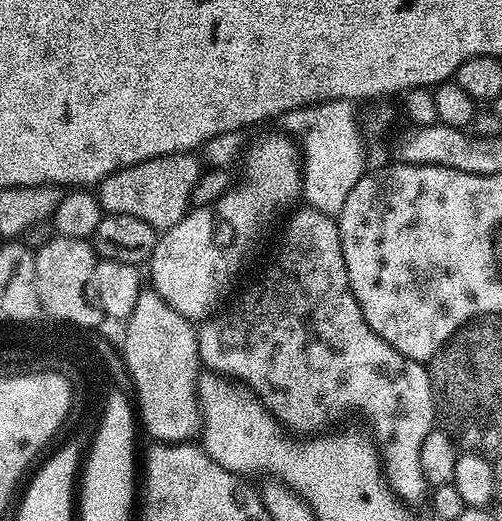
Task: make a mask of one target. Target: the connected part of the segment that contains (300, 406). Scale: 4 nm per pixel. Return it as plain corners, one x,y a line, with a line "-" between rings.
311,208
303,209
285,224
284,235
280,238
280,247
276,250
276,259
265,268
264,275
253,286
246,287
237,296
233,306
225,305
219,312
199,323
196,339
198,340
200,361
211,373
235,380
241,387
251,391
277,423
296,436
315,436
340,424
335,424
335,422
342,421
347,414
361,414
365,422
363,425
370,431
370,437
376,443
376,449
380,451
380,461
384,467
384,478
388,481
388,487
405,504
420,502
423,498
425,501
430,487
428,481
422,476
422,440
426,440
426,436
438,422
436,397
432,394
432,381
428,375
428,367
425,363
410,360
406,356
402,356
402,352
390,348
390,344
386,344
386,340
382,340
382,336
378,336
378,332
374,332
374,328
370,328
370,324
366,324
366,320
362,316
362,308
350,288
346,260
342,256
342,240
337,219
333,215
323,214

